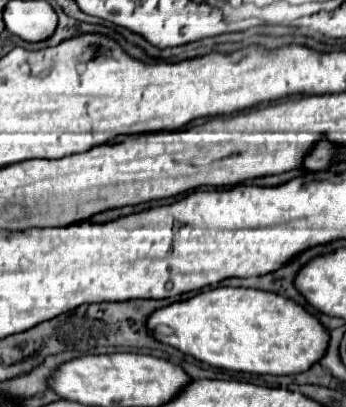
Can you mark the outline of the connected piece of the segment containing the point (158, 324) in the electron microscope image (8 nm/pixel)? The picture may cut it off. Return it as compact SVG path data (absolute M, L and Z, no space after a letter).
M218 287L202 291L190 299L160 307L150 313L146 329L156 341L170 345L202 363L228 371L256 373L256 375L302 373L324 355L328 345L328 331L320 325L320 321L314 315L306 313L300 305L276 293L244 289L244 287Z

